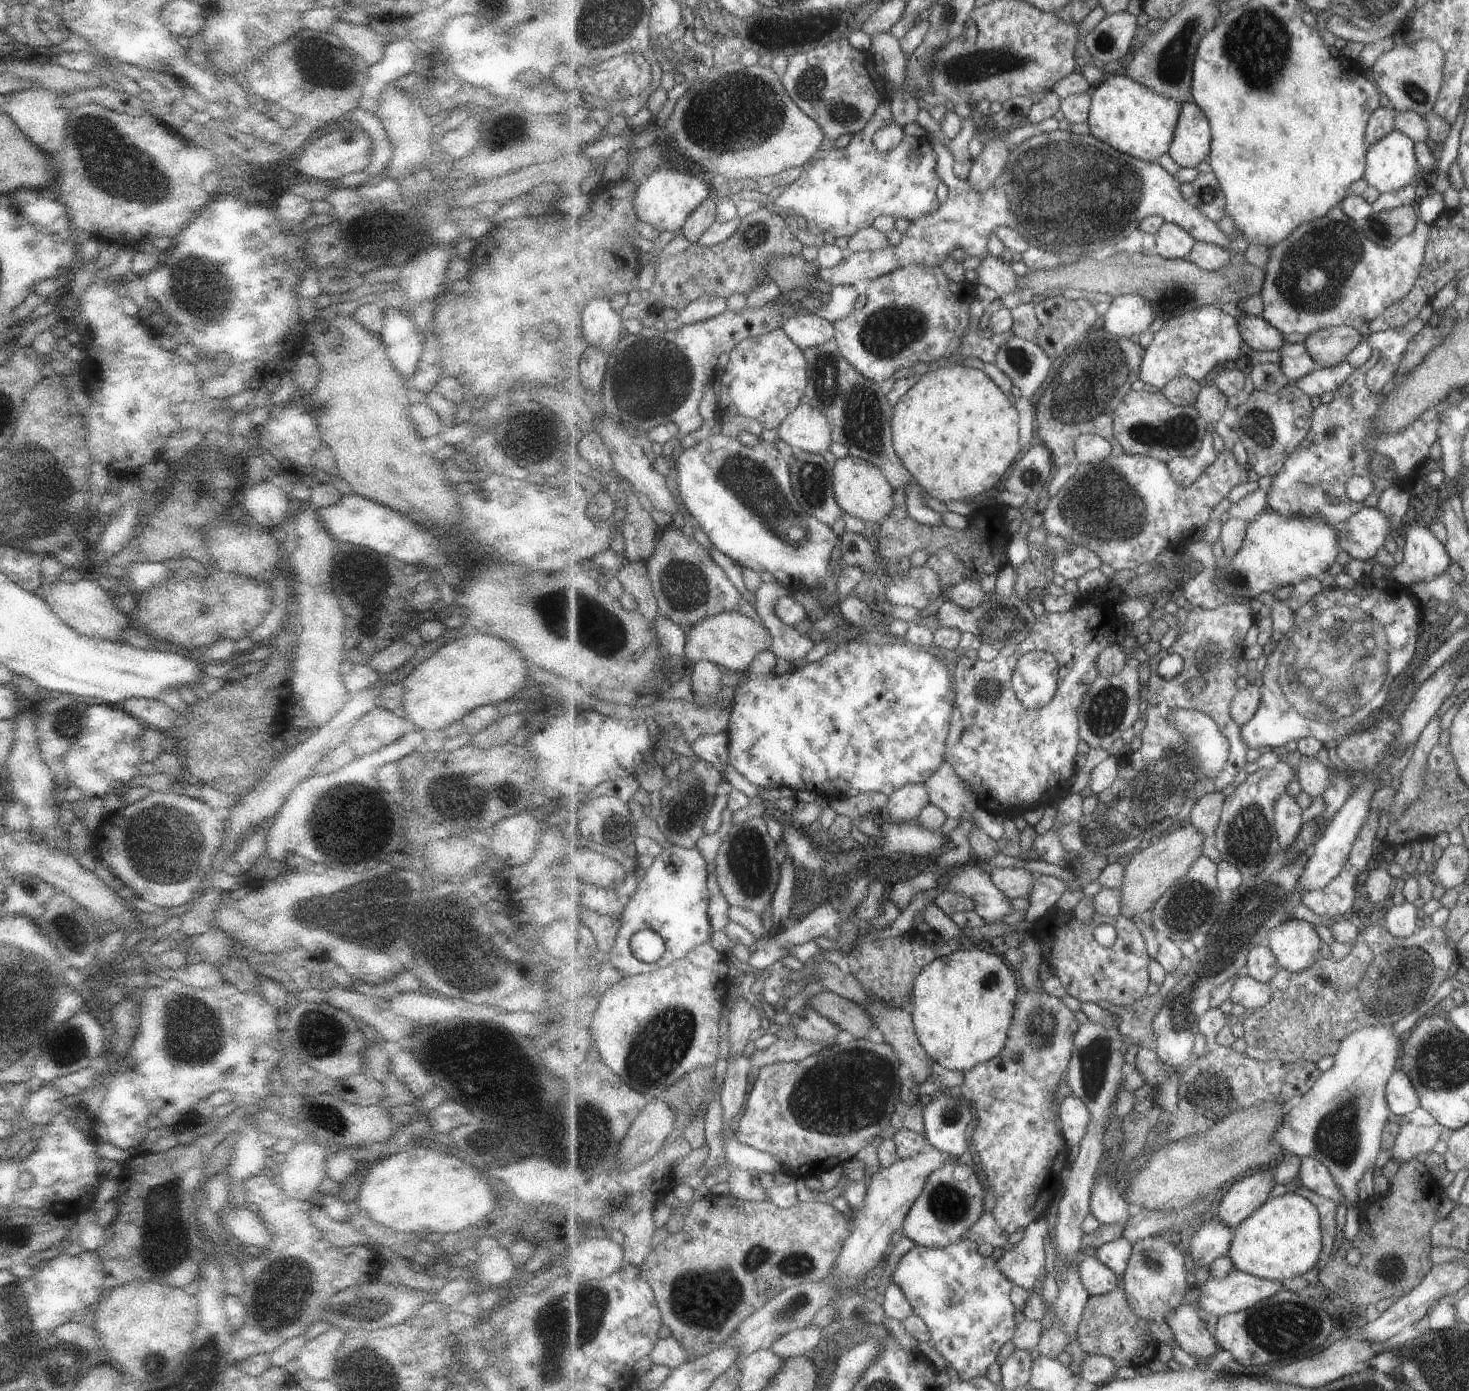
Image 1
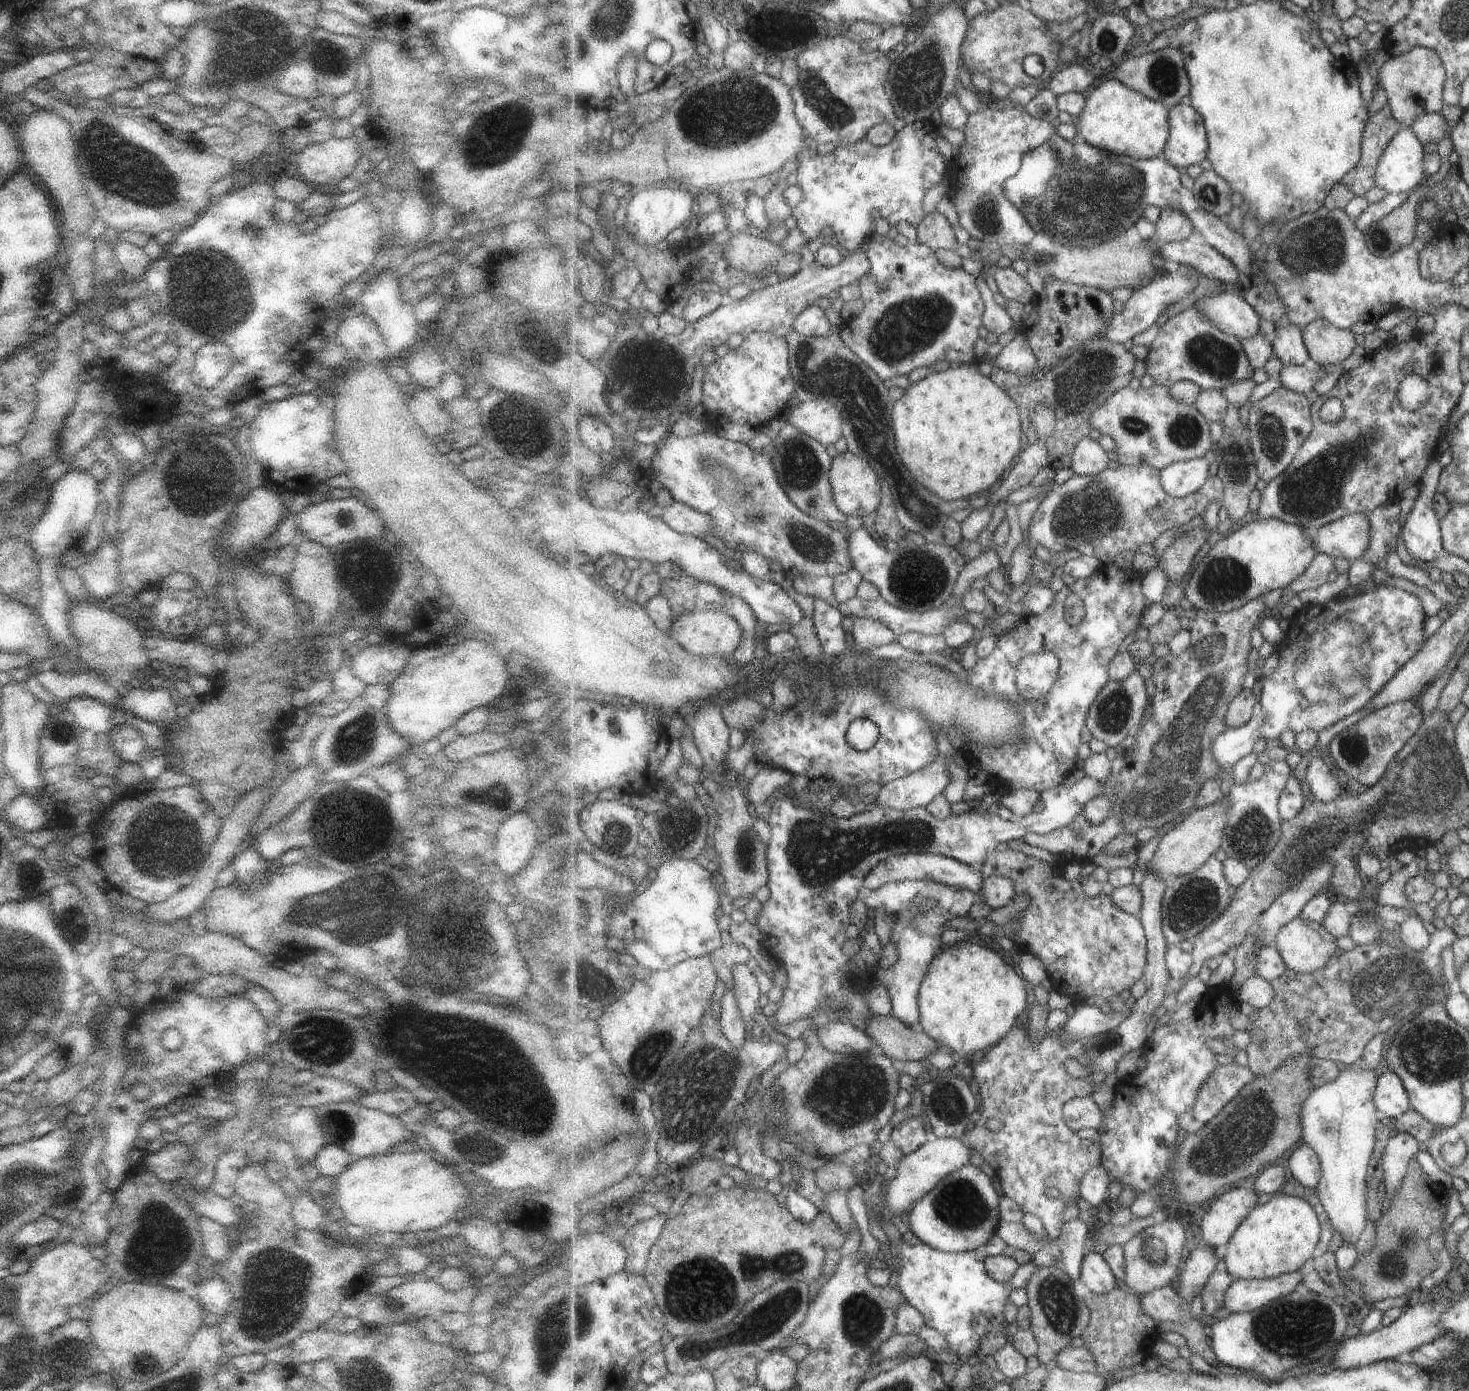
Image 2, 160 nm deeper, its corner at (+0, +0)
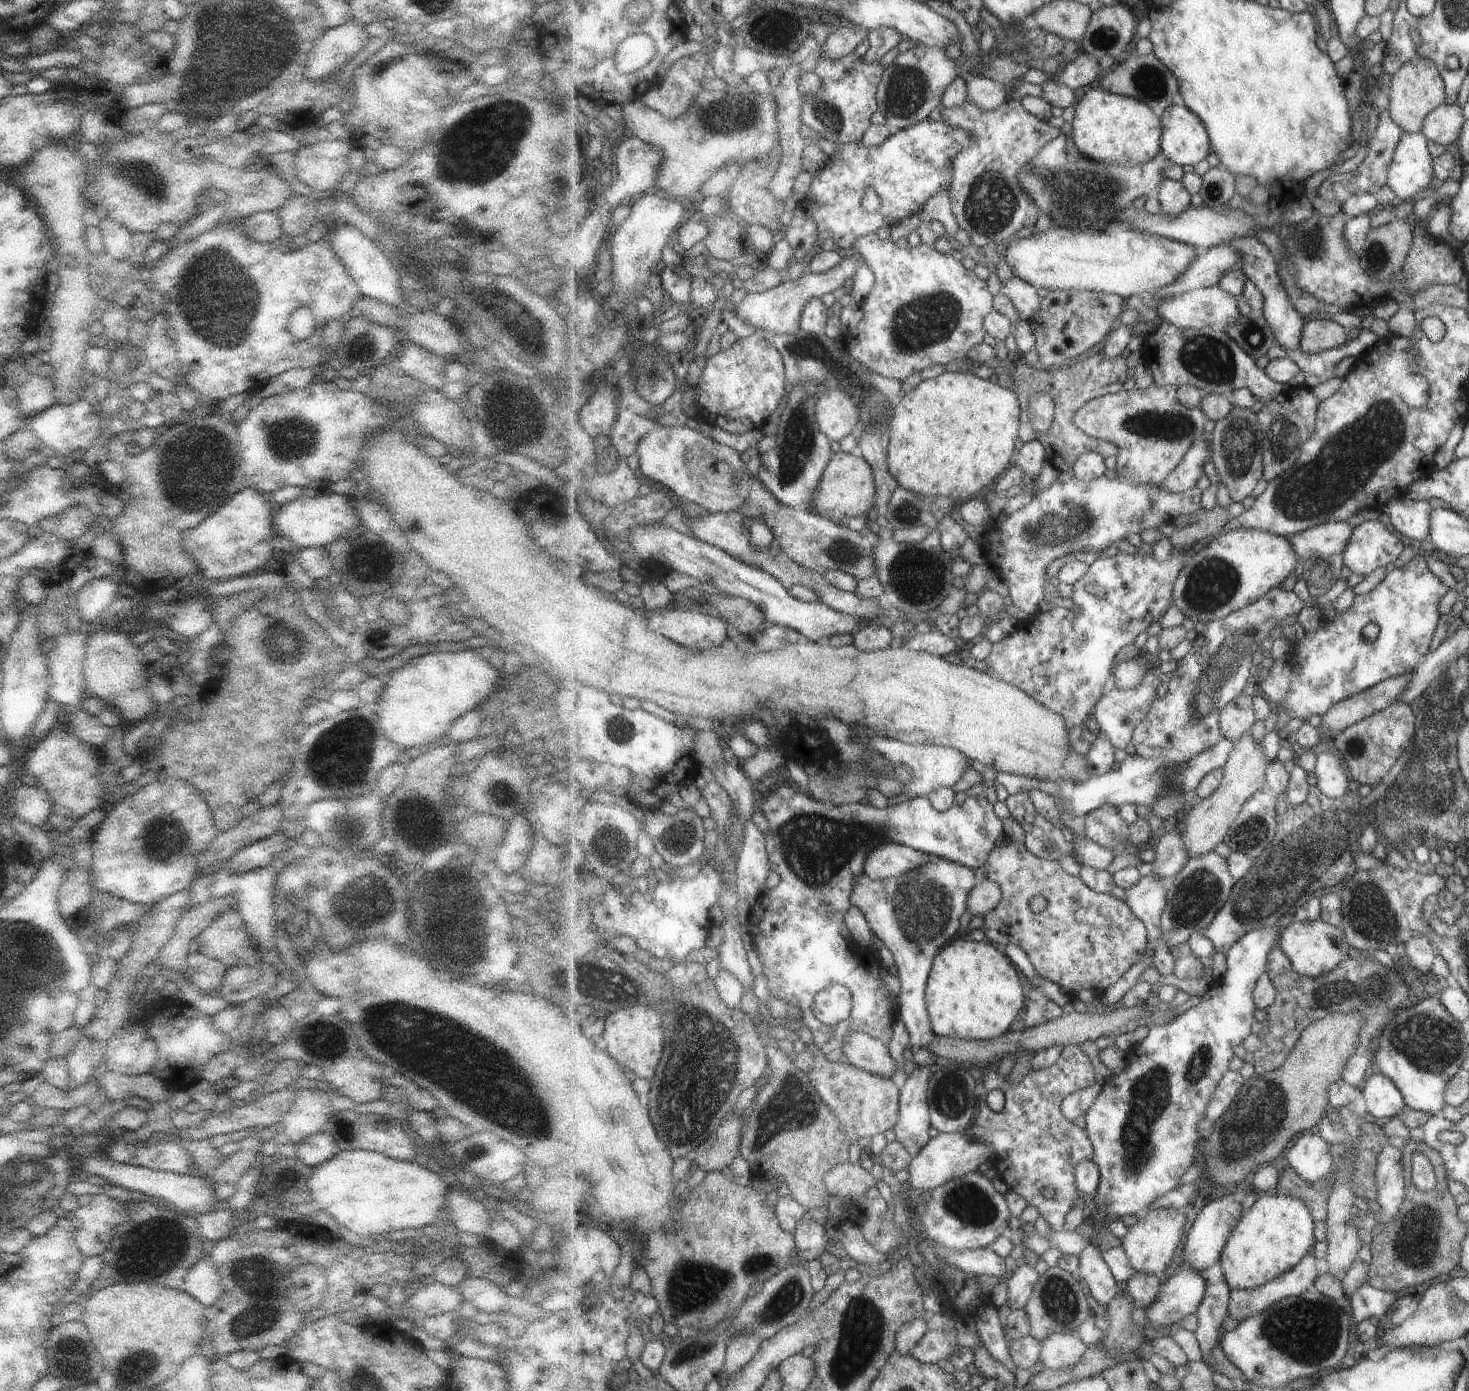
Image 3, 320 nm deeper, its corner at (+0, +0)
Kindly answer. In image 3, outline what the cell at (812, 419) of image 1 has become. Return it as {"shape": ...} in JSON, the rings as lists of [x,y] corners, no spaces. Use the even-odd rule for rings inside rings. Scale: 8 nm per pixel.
{"shape":[[[841,389],[822,392],[816,404],[815,420],[819,430],[831,442],[841,442],[860,424],[862,414],[858,402]]]}

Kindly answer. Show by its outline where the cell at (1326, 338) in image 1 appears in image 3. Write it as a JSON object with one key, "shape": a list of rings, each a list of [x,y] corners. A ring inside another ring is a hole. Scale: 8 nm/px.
{"shape":[[[1328,315],[1309,317],[1302,332],[1300,349],[1308,353],[1318,353],[1327,349],[1343,347],[1349,342],[1348,330]]]}

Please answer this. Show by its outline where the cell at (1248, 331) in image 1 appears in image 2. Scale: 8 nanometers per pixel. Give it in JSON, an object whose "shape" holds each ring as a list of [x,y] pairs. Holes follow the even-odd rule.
{"shape":[[[1238,289],[1221,291],[1200,300],[1194,306],[1198,306],[1217,328],[1241,340],[1253,336],[1259,330],[1259,313],[1241,296]]]}

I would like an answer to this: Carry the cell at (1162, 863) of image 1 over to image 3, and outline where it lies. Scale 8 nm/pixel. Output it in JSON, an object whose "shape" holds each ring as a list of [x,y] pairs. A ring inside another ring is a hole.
{"shape":[[[1251,735],[1241,737],[1236,742],[1235,748],[1229,755],[1229,760],[1223,766],[1224,779],[1219,788],[1194,807],[1190,807],[1186,817],[1179,819],[1177,830],[1183,837],[1190,858],[1213,852],[1221,842],[1224,842],[1233,821],[1240,814],[1244,804],[1265,786],[1268,768],[1272,761],[1267,758],[1261,742],[1253,740]]]}

